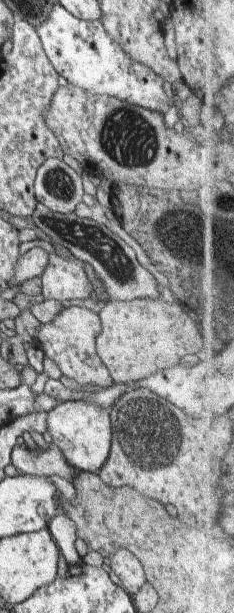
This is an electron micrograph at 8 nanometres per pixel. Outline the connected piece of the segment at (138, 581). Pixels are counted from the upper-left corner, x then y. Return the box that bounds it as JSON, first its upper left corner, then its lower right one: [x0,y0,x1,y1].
[109,549,147,597]

